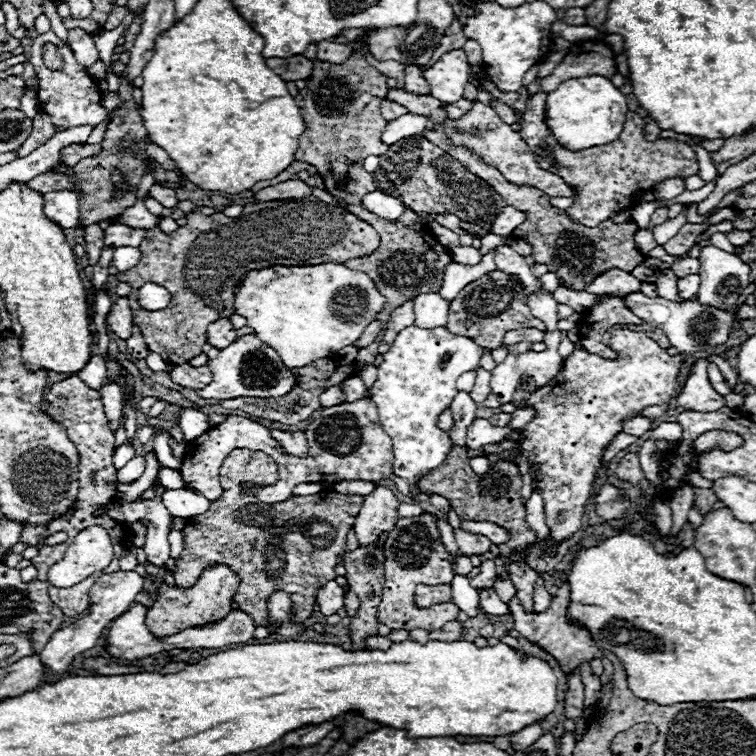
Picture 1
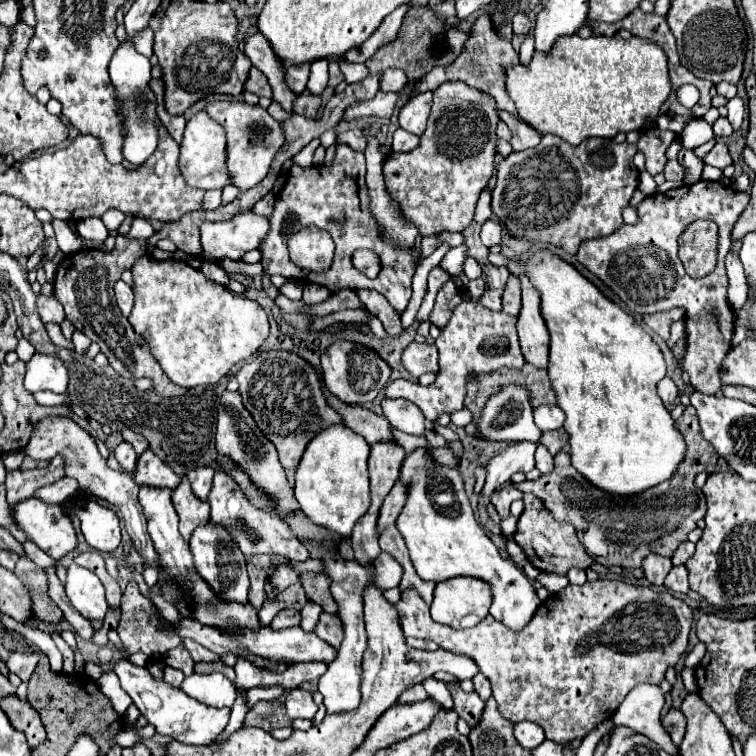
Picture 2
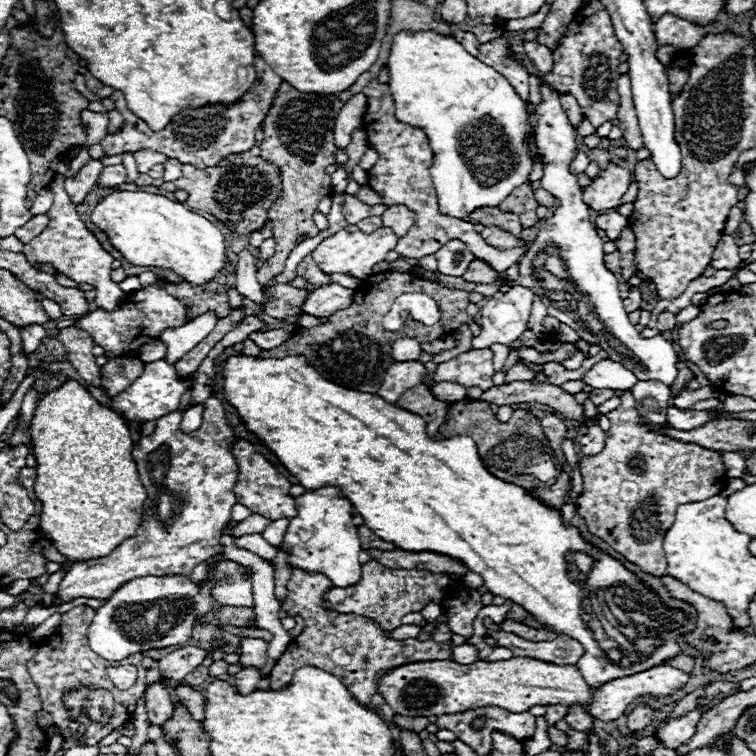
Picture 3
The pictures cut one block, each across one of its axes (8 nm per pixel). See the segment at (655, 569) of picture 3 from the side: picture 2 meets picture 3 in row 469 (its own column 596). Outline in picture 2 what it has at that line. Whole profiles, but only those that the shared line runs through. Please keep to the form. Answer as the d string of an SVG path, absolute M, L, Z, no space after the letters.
M596 580L586 582L584 586L566 586L562 592L550 595L542 602L532 620L520 632L504 628L504 624L498 624L492 616L486 616L470 630L454 630L444 624L436 624L430 616L430 608L416 590L402 592L402 598L396 602L396 610L406 638L414 636L434 640L448 652L470 656L478 664L480 672L488 676L500 714L514 724L522 720L540 724L546 738L560 746L582 740L594 726L610 718L634 686L644 682L660 684L666 668L674 666L686 650L692 626L692 608L684 600L670 592L654 592L652 588L630 586L620 580Z

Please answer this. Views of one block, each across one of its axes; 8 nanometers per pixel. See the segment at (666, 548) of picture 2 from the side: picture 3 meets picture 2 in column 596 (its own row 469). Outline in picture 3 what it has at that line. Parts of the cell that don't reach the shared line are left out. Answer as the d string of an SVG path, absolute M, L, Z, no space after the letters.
M458 400L458 402L450 404L446 422L440 426L440 434L444 438L456 436L456 434L458 436L464 436L464 434L472 436L478 444L478 454L480 454L484 466L496 478L514 482L514 484L524 486L524 488L534 488L534 486L544 488L544 486L554 484L554 480L542 482L536 476L524 472L524 468L528 468L528 462L532 462L534 456L554 454L554 450L550 448L550 442L544 434L544 428L542 428L540 420L536 416L532 416L528 410L514 410L514 414L508 422L500 422L486 402L482 402L482 400L474 400L474 402L472 400L470 402L468 400Z

